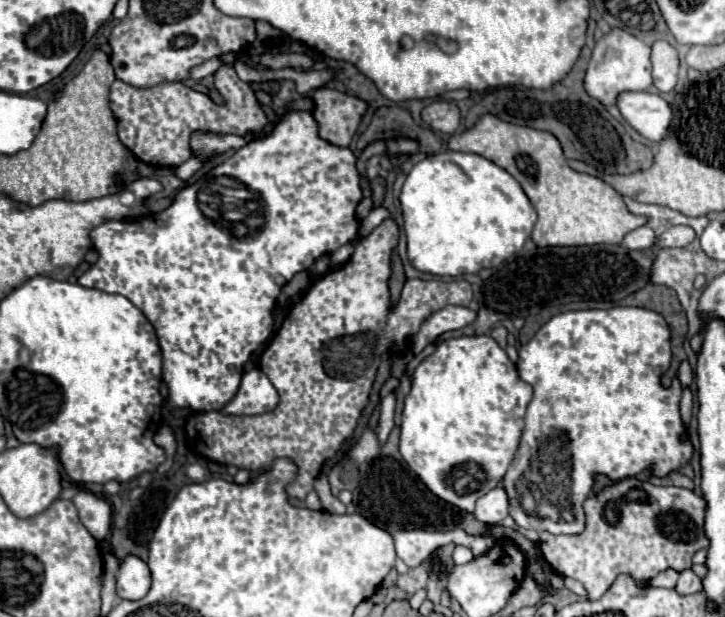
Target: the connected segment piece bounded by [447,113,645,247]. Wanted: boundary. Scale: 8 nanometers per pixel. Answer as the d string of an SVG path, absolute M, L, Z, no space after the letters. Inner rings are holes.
M485 113L471 129L461 135L453 135L447 143L453 151L471 151L501 165L513 175L537 211L537 223L533 227L533 241L539 247L547 245L619 245L623 235L645 225L645 217L637 217L627 211L623 197L605 181L577 173L567 165L561 143L549 131L537 131L505 123L491 113Z

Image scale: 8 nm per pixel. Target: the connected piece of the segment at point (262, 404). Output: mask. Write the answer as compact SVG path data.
M251 369L243 375L241 387L233 401L223 407L227 415L259 415L273 411L279 405L279 393L271 381L259 371Z

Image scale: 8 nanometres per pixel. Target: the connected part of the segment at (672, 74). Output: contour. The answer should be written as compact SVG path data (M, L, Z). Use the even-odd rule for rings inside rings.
M657 41L653 45L651 63L653 63L653 85L661 93L671 91L677 83L677 73L679 73L677 51L667 41Z

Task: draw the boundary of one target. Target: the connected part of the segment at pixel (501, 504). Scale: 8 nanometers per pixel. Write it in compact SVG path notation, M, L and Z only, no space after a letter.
M497 487L477 499L477 507L473 513L481 523L501 523L509 515L507 509L509 509L507 493L503 487Z

